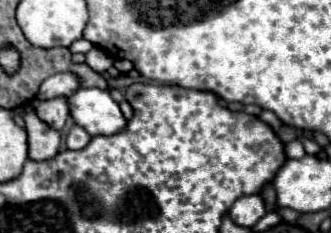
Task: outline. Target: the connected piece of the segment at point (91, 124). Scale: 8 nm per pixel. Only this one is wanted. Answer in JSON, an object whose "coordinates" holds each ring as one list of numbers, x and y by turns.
{"coordinates":[[80,88,70,98,70,114,90,136,112,136,124,130,128,120,108,90]]}

